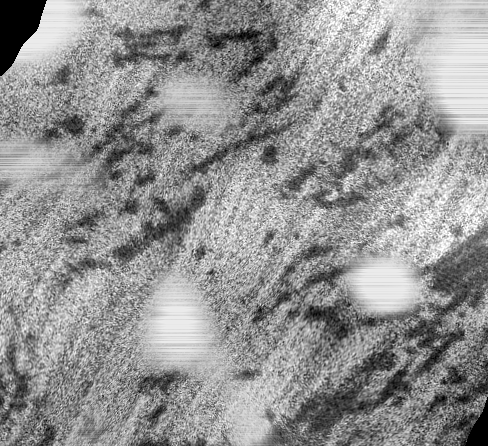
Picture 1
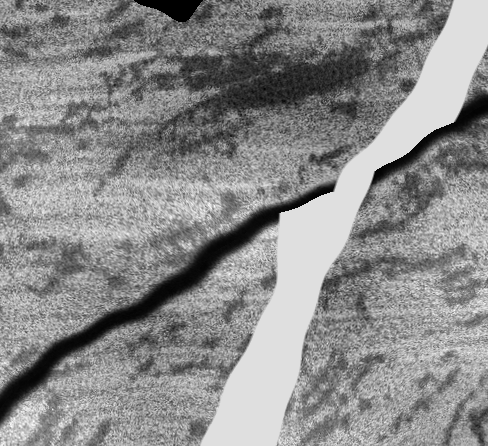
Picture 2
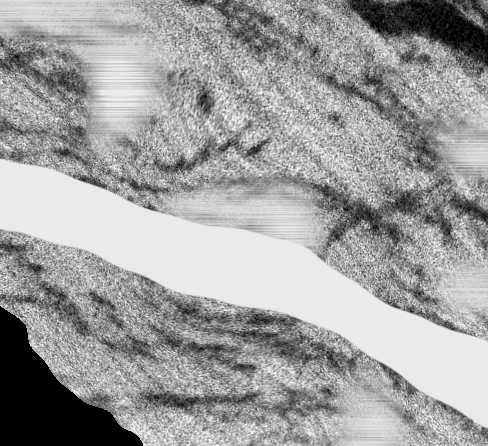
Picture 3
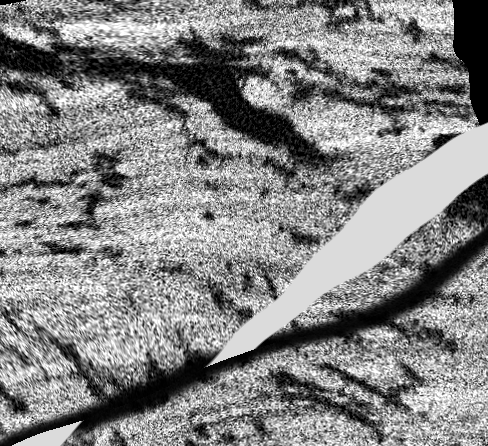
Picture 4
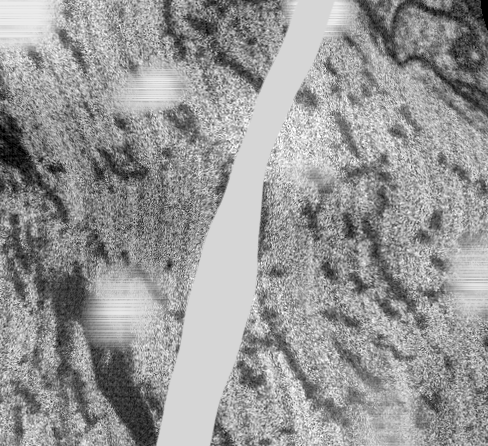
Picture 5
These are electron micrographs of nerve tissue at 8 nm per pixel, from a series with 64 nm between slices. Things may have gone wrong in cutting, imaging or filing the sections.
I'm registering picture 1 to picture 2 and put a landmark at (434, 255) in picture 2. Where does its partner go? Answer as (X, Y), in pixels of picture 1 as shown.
(319, 109)

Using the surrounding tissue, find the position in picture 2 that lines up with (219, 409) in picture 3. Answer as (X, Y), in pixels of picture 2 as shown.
(395, 437)

